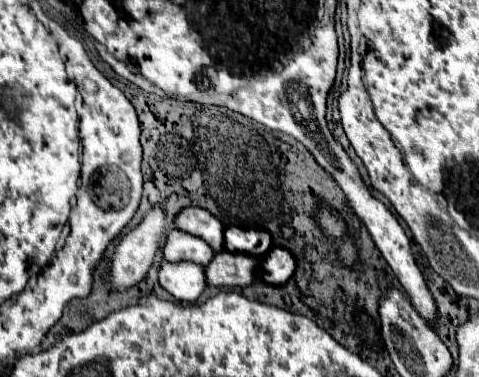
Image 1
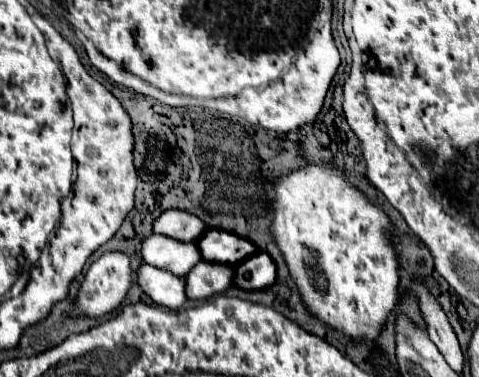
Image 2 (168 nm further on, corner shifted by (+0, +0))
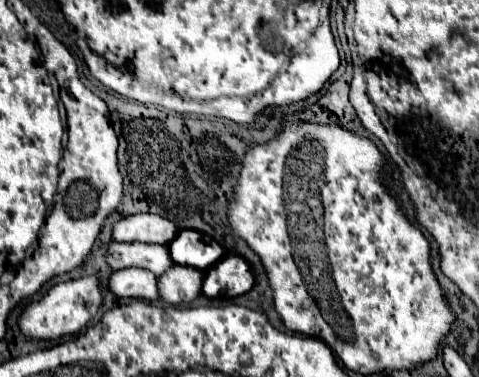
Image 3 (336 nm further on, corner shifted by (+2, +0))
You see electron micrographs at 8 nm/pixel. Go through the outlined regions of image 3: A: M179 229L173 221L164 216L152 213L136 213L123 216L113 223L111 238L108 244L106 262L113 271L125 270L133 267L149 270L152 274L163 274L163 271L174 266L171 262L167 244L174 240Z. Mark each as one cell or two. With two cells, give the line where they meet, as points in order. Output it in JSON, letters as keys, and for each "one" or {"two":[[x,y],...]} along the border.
{"A":{"two":[[112,241],[137,241],[166,245]]}}

